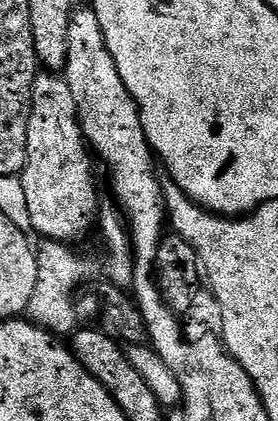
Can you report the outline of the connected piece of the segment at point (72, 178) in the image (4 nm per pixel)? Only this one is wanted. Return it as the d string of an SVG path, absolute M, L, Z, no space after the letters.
M46 70L40 71L33 82L33 94L31 95L31 113L29 114L29 134L27 135L27 161L21 173L23 182L26 205L29 208L29 218L32 219L32 229L37 233L40 232L40 237L43 240L57 240L60 242L75 242L71 240L79 240L86 234L97 220L97 196L95 194L95 176L91 173L91 160L93 161L92 153L87 147L87 141L83 139L83 131L79 125L79 115L77 114L77 102L73 102L73 90L69 90L66 79L62 75L52 74Z

